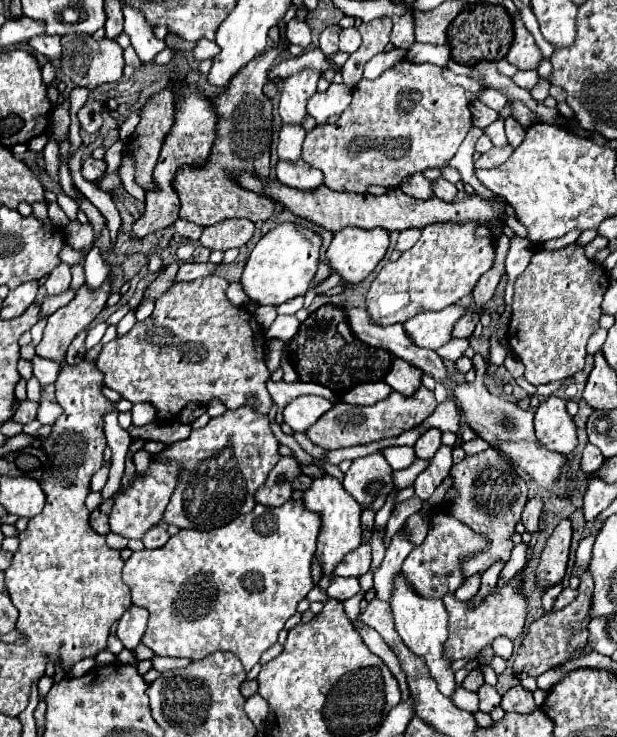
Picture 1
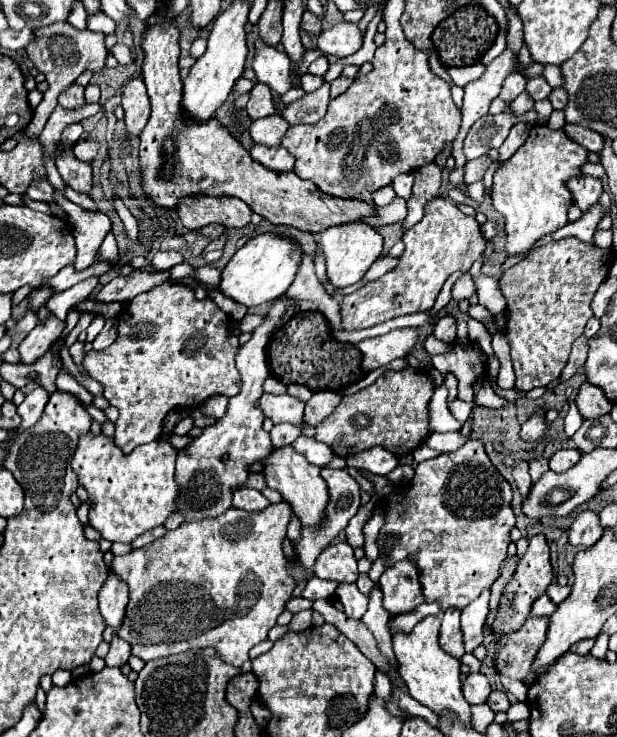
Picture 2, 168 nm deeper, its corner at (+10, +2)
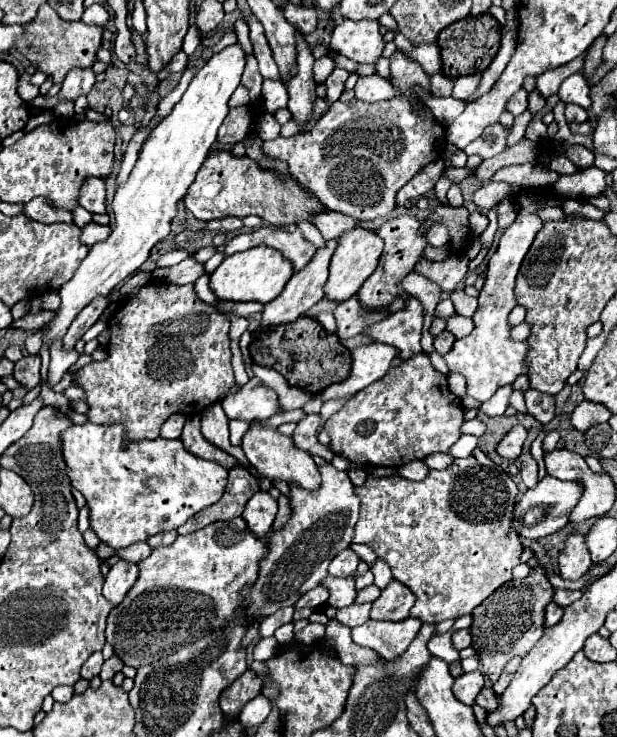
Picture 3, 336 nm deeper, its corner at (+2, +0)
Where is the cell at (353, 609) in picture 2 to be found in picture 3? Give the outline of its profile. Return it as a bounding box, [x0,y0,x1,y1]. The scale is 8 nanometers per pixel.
[322,576,356,608]

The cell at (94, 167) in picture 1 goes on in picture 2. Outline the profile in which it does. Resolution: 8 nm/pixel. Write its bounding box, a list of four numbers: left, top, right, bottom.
[56,146,92,194]

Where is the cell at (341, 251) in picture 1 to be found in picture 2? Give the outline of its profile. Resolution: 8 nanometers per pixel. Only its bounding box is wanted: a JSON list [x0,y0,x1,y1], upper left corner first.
[320,222,382,288]

